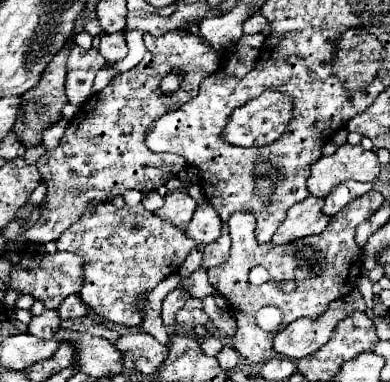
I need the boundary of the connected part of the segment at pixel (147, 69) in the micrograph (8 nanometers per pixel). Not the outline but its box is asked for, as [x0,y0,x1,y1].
[26,32,220,244]

